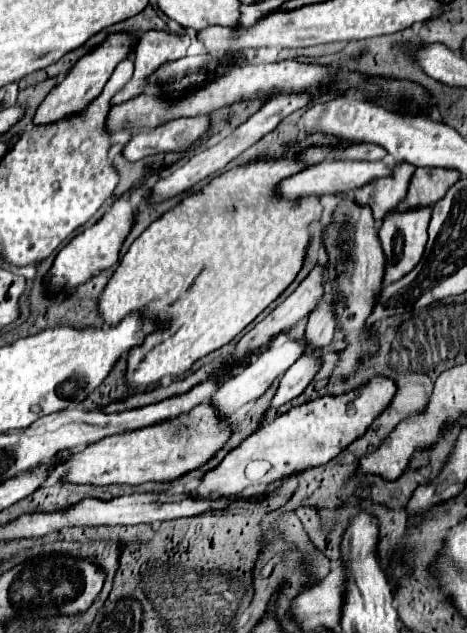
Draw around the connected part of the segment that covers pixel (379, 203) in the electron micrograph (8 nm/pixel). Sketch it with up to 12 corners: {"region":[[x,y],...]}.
{"region":[[397,164],[391,178],[357,188],[353,202],[375,222],[405,198],[415,166]]}

